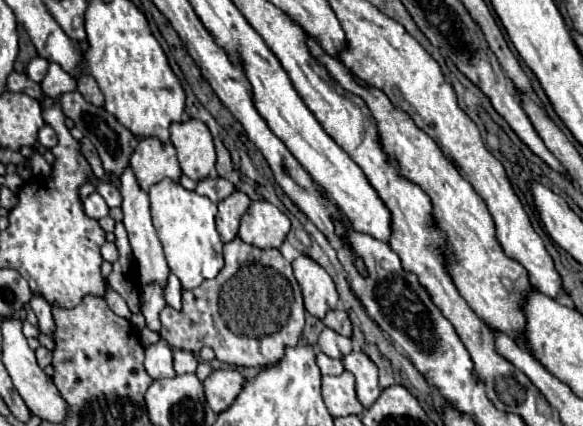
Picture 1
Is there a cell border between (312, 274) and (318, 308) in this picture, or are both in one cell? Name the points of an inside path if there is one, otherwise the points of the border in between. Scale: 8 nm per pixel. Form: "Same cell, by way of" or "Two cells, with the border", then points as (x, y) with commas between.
Same cell, by way of (321, 302)

